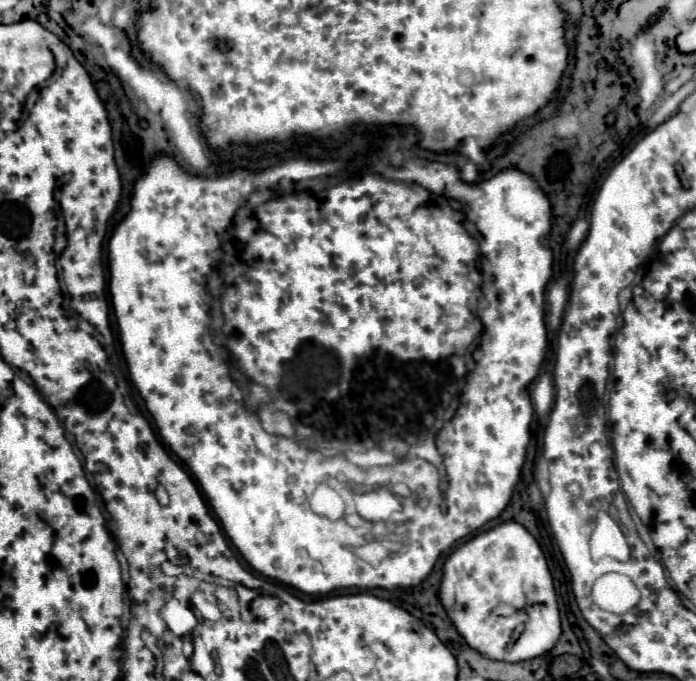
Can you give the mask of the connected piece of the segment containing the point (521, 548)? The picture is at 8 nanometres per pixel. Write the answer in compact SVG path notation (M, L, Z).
M515 521L501 523L491 531L475 535L475 539L459 545L445 561L439 597L463 639L475 651L495 661L517 663L539 657L553 649L561 635L561 619L545 555L535 537Z

